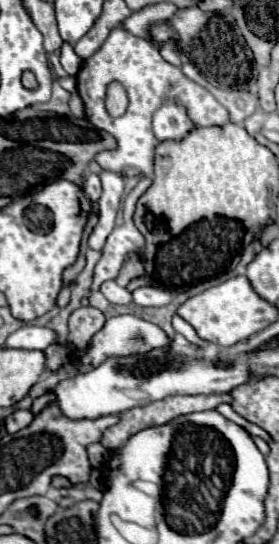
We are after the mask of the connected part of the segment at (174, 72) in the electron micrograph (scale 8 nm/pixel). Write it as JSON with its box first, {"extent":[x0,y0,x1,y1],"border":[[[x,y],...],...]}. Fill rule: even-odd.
{"extent":[76,26,228,176],"border":[[[116,26],[102,48],[86,60],[76,76],[78,94],[86,106],[86,118],[106,132],[110,132],[118,140],[116,150],[100,152],[96,162],[102,170],[110,170],[118,176],[150,176],[154,170],[154,148],[158,140],[152,132],[152,116],[166,102],[174,100],[182,108],[186,108],[188,118],[200,126],[214,126],[228,122],[228,110],[202,86],[188,80],[180,68],[168,64],[160,52],[146,40],[130,34],[122,26]],[[110,82],[120,82],[128,92],[128,110],[120,118],[112,118],[104,106],[106,88]]]}

